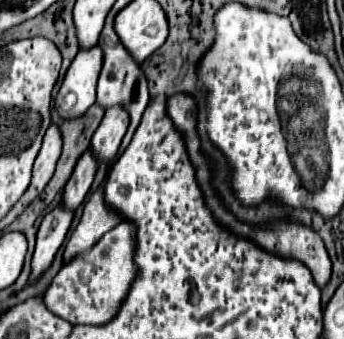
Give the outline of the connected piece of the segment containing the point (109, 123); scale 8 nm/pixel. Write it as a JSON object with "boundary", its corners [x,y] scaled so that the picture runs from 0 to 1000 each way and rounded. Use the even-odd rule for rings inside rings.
{"boundary":[[[349,313],[308,324],[256,437],[285,478],[308,478],[308,484],[326,478],[326,466],[343,454],[366,378],[372,378],[372,336]]]}

